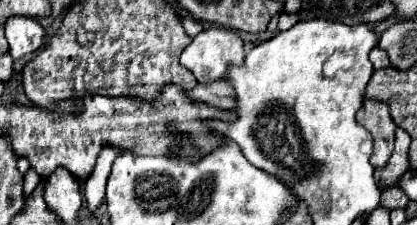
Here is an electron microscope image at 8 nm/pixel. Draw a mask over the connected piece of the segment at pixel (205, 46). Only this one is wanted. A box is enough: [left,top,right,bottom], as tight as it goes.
[180,26,244,84]

